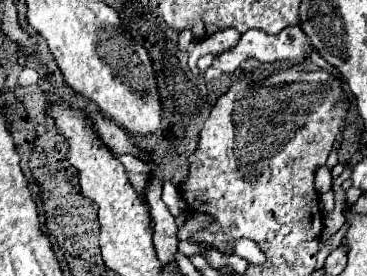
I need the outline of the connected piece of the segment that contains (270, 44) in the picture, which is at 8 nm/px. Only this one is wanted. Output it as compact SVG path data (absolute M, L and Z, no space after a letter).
M300 25L286 27L278 35L266 35L260 29L250 29L240 37L234 49L224 51L214 59L214 67L224 73L232 73L246 59L258 59L260 63L294 61L310 57L312 51L314 47L308 43Z

